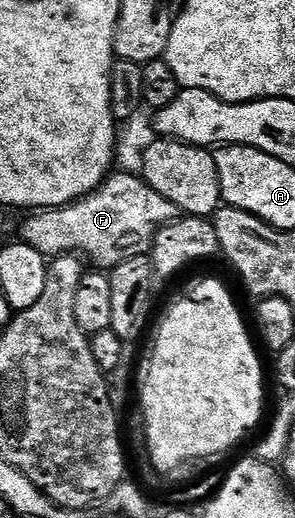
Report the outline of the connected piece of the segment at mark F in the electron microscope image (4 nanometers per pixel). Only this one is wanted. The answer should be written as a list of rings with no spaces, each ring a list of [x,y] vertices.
[[[135,171],[115,172],[90,195],[74,200],[62,208],[40,210],[29,215],[32,217],[21,226],[19,239],[38,250],[45,258],[79,254],[85,261],[93,260],[96,263],[93,265],[100,270],[111,270],[130,258],[145,255],[152,247],[152,239],[159,234],[161,228],[181,219],[182,213],[178,206],[174,206],[174,202],[166,202],[166,198],[162,198],[162,194],[158,194],[158,190],[150,187]]]

